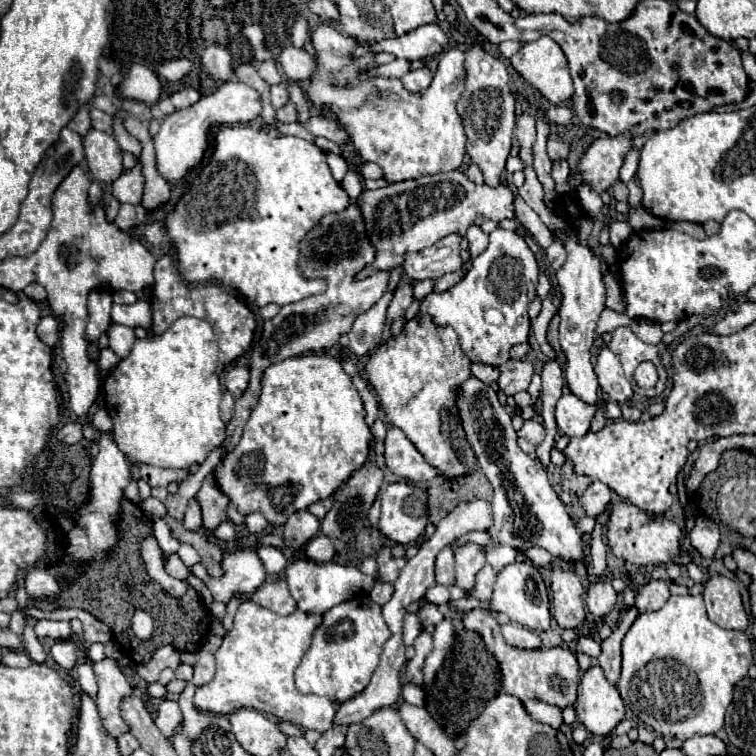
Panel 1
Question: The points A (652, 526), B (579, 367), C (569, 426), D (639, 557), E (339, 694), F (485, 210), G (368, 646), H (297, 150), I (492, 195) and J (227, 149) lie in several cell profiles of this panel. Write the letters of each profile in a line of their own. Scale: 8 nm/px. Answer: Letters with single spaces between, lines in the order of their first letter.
A D
B
C
E G
F I
H J

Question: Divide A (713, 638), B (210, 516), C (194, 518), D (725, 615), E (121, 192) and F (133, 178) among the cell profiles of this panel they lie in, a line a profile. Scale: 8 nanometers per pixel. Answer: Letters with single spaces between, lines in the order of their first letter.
A
B
C
D
E F

